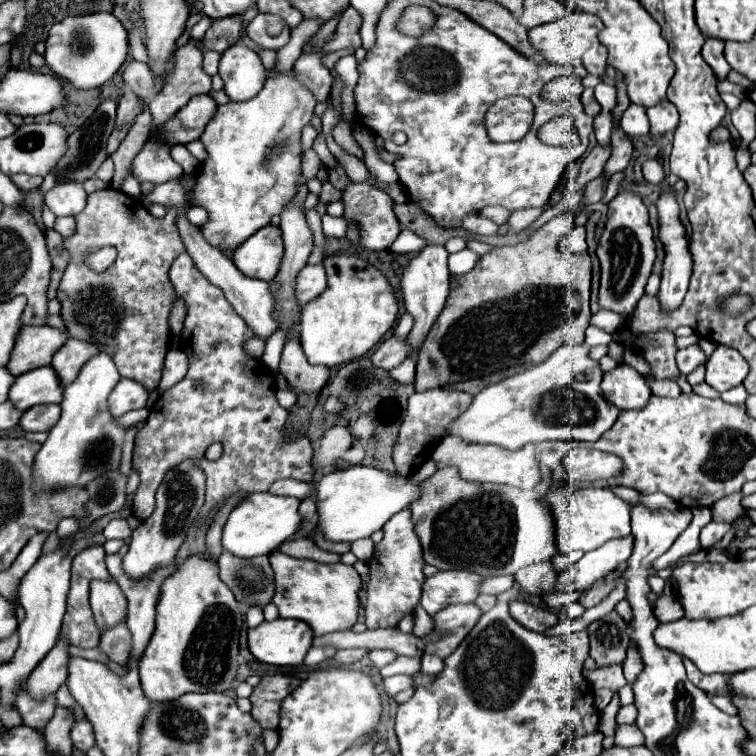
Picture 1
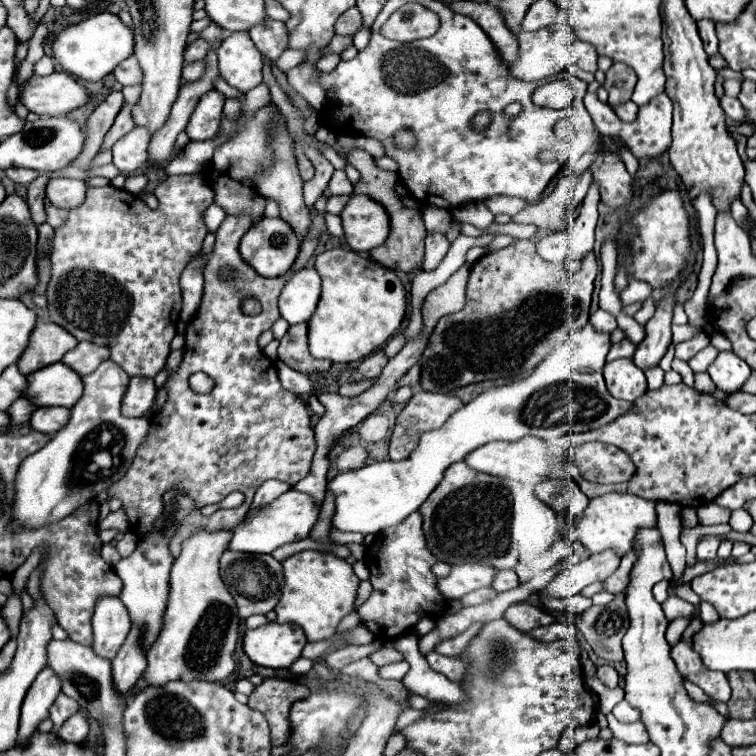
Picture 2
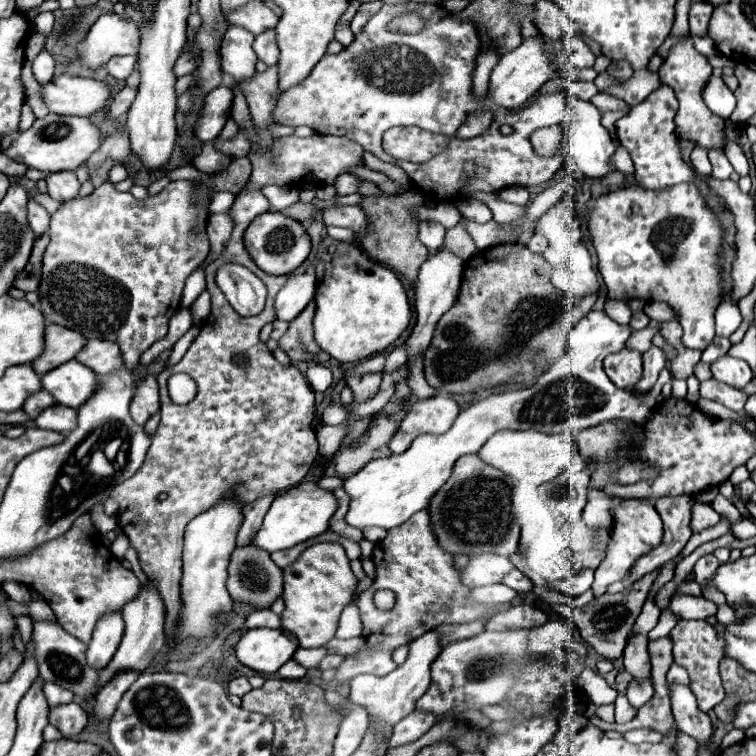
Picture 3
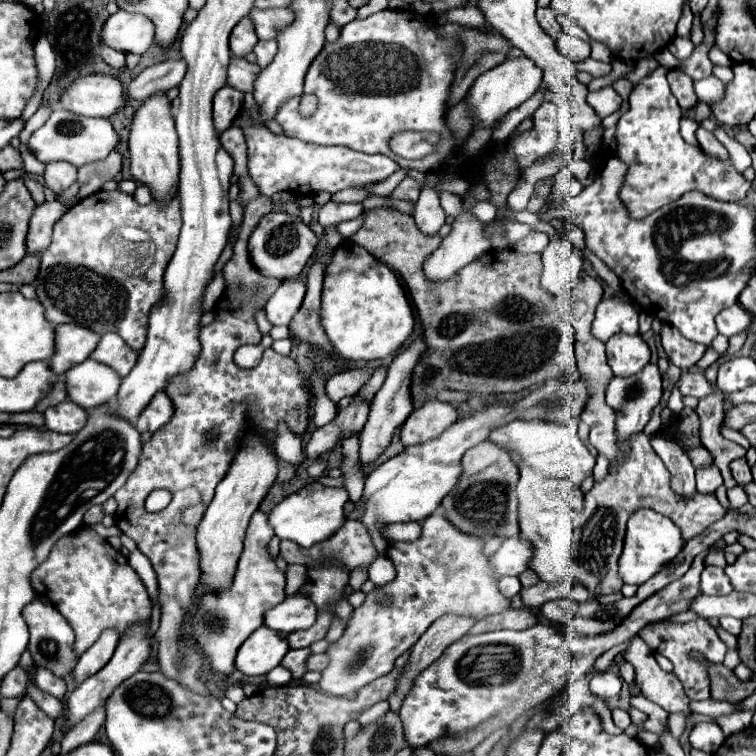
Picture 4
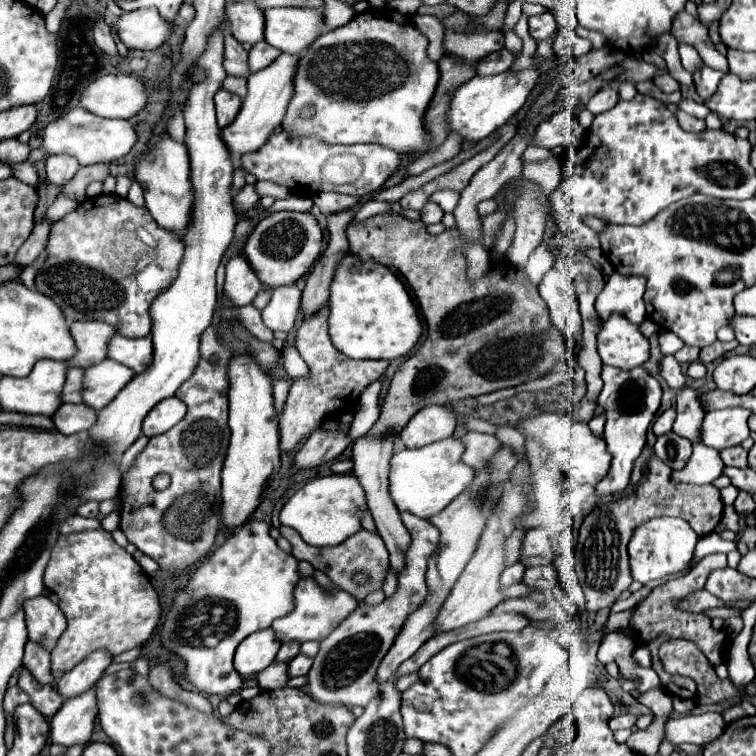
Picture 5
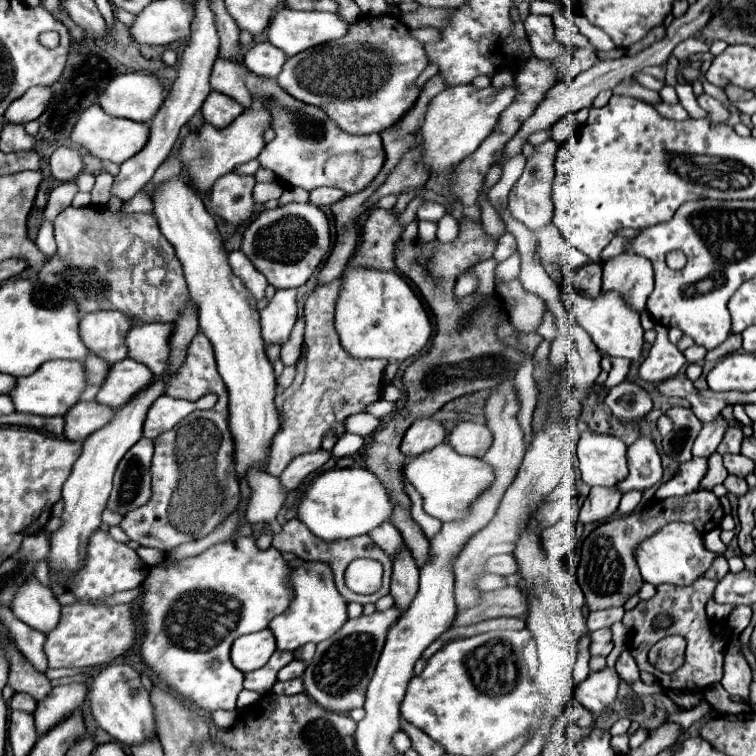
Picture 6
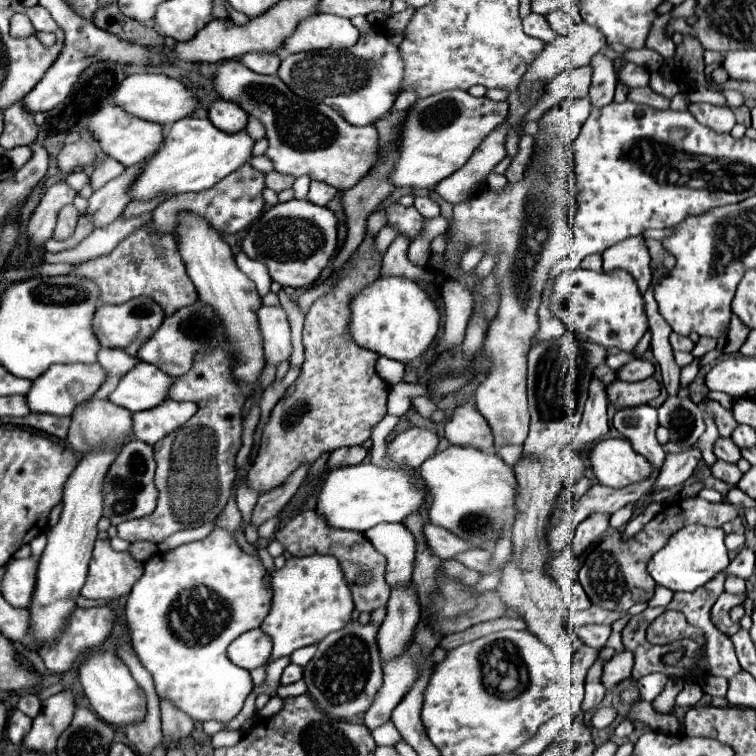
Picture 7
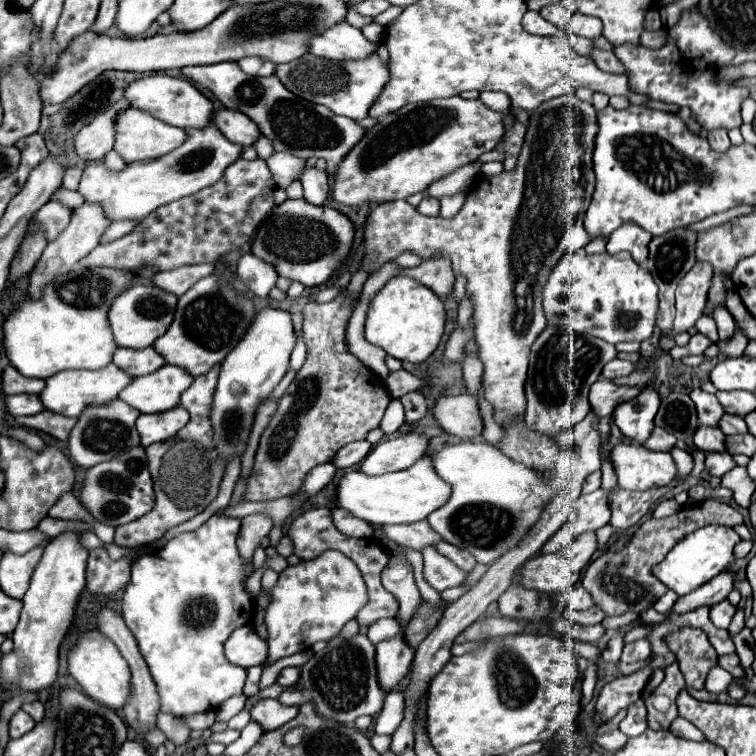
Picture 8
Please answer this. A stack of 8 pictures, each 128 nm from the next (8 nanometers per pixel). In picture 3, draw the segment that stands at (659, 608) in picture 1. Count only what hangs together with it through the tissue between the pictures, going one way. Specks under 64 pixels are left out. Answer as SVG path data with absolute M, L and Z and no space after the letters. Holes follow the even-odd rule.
M676 594L672 598L670 610L678 614L680 618L710 618L716 614L718 606L702 596L690 596L690 594Z

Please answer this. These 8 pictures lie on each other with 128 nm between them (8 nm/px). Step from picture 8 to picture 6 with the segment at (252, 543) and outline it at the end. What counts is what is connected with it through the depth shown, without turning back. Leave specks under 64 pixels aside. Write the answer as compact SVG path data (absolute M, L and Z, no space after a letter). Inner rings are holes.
M320 450L320 452L310 452L310 454L302 454L298 456L296 460L292 460L292 464L288 464L288 468L282 472L280 476L280 484L282 484L282 490L290 492L294 488L300 486L300 482L316 472L320 466L324 466L330 458L330 452L326 450Z

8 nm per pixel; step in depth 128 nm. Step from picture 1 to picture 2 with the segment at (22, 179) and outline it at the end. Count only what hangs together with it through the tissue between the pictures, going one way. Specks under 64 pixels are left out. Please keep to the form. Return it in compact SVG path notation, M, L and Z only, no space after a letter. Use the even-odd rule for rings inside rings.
M8 168L6 176L14 182L18 182L18 184L30 184L38 176L38 172L36 170L26 170L26 168Z

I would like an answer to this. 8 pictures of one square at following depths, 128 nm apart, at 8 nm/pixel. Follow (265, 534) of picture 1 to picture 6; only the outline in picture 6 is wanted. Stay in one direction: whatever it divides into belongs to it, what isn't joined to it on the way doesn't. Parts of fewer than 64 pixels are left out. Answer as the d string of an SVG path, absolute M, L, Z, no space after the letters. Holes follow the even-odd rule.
M362 466L332 468L322 472L314 480L314 484L304 492L298 506L298 520L302 520L322 540L332 542L340 538L368 534L382 522L388 522L392 510L392 498L374 472Z

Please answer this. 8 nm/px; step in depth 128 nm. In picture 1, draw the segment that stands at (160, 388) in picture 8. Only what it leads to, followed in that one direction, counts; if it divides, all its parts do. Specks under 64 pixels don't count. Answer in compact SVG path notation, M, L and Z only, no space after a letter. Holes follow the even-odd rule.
M42 366L34 372L18 376L10 392L12 404L16 404L20 410L28 410L38 404L60 404L62 398L64 388L52 366Z

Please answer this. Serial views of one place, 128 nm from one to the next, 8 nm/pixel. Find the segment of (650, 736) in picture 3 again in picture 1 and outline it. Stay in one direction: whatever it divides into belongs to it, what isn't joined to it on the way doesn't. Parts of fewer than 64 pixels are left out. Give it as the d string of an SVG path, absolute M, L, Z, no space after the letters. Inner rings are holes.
M618 724L616 726L616 744L618 746L640 746L640 744L644 744L644 736L636 724Z

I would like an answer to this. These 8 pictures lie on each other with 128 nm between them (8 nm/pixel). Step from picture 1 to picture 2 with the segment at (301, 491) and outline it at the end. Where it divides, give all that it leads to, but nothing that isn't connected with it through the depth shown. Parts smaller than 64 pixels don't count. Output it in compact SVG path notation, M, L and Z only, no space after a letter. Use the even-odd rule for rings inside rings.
M268 480L268 482L264 482L262 484L262 488L256 492L256 496L254 496L254 502L252 502L252 506L250 506L250 512L252 510L260 510L262 506L266 506L266 504L270 504L272 500L276 500L280 494L284 494L286 490L290 490L290 486L288 484L284 484L284 482L280 482L280 480Z

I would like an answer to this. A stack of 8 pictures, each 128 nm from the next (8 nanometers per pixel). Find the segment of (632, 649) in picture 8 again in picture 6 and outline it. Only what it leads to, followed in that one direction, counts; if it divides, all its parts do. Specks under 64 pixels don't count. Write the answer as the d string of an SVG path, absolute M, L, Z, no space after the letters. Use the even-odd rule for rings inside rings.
M604 668L600 672L590 672L590 676L578 686L576 700L590 712L606 712L618 694L620 676L614 668Z

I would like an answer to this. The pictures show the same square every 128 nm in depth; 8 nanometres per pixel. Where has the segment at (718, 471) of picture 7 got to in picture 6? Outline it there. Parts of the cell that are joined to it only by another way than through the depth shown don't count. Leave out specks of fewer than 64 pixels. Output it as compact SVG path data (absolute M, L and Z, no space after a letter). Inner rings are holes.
M728 474L728 476L726 476L726 480L724 480L722 484L724 484L724 488L726 488L728 492L736 494L738 498L740 498L742 494L746 494L746 492L748 492L748 484L746 484L746 480L744 480L744 478L740 478L740 476L734 476L734 474Z

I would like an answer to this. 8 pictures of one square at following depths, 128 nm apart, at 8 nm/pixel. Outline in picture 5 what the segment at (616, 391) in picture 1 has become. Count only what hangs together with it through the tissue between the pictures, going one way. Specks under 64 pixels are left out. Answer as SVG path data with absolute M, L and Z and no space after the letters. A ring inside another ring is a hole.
M612 312L598 332L598 354L604 364L628 370L648 360L648 340L640 328L622 314Z

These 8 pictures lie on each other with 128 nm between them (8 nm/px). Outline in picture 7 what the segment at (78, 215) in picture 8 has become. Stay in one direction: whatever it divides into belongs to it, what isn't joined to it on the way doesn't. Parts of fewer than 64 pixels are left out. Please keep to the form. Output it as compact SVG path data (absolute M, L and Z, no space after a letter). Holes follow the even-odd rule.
M140 164L126 168L122 176L110 180L106 186L92 194L92 198L88 200L88 208L82 212L82 216L86 216L94 224L94 230L112 224L122 214L128 204L124 188L128 188L128 180L132 180L132 172L136 172L136 168L140 168Z

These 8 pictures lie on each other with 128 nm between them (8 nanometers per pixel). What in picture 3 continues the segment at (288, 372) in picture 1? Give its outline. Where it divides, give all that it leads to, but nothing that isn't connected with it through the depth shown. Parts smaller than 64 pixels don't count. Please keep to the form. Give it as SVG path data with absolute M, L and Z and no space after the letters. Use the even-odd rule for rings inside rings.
M312 300L312 302L300 312L300 316L296 316L296 320L290 322L286 334L278 340L280 348L290 356L292 362L304 360L306 354L316 354L318 362L330 360L330 354L324 352L324 350L316 344L316 340L314 340L314 328L312 328L314 310L316 310L316 302Z

